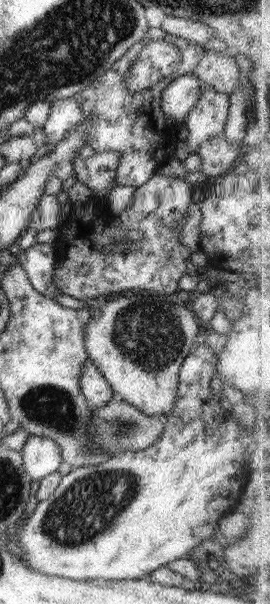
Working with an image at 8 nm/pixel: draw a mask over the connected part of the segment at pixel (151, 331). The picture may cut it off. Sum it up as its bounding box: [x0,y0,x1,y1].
[83,293,200,415]

